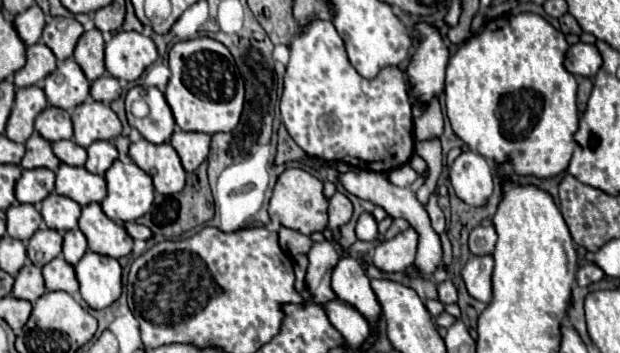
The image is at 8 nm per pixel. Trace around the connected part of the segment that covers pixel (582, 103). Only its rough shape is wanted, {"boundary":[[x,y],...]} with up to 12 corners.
{"boundary":[[578,78],[578,110],[586,108],[592,80]]}

